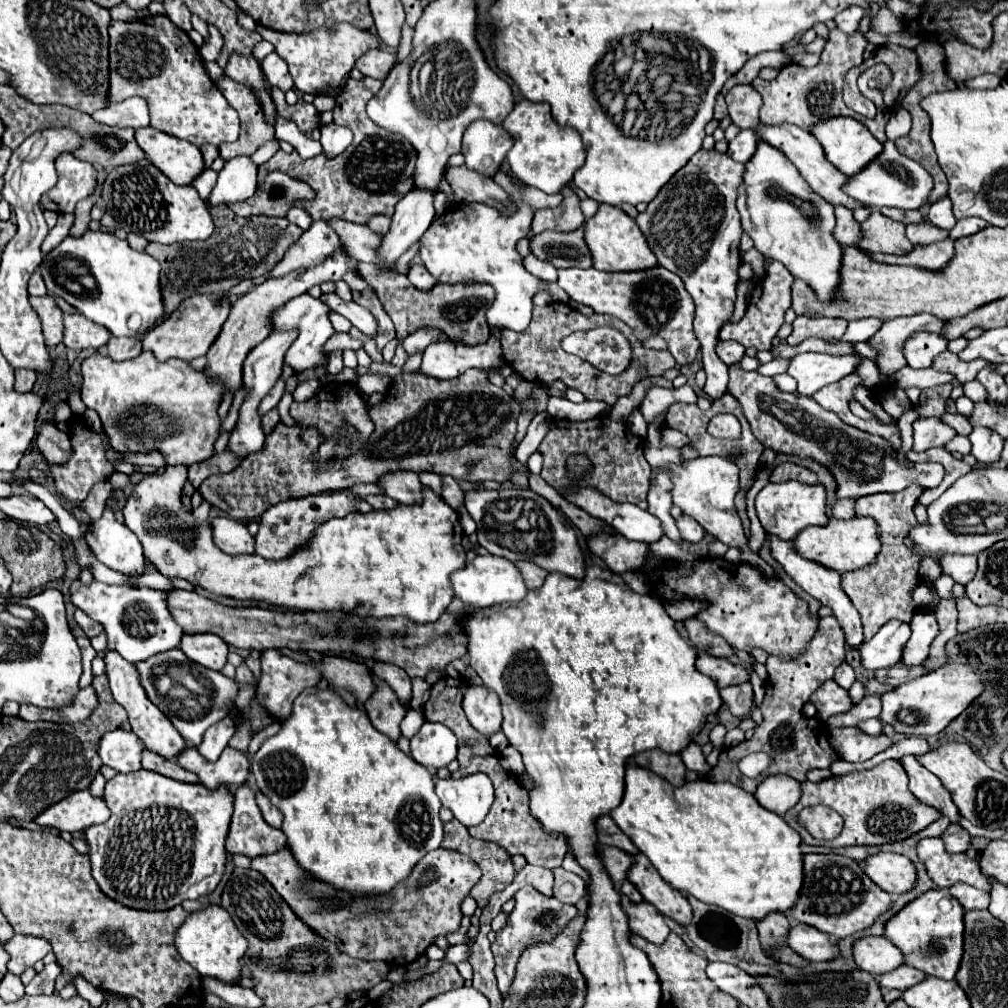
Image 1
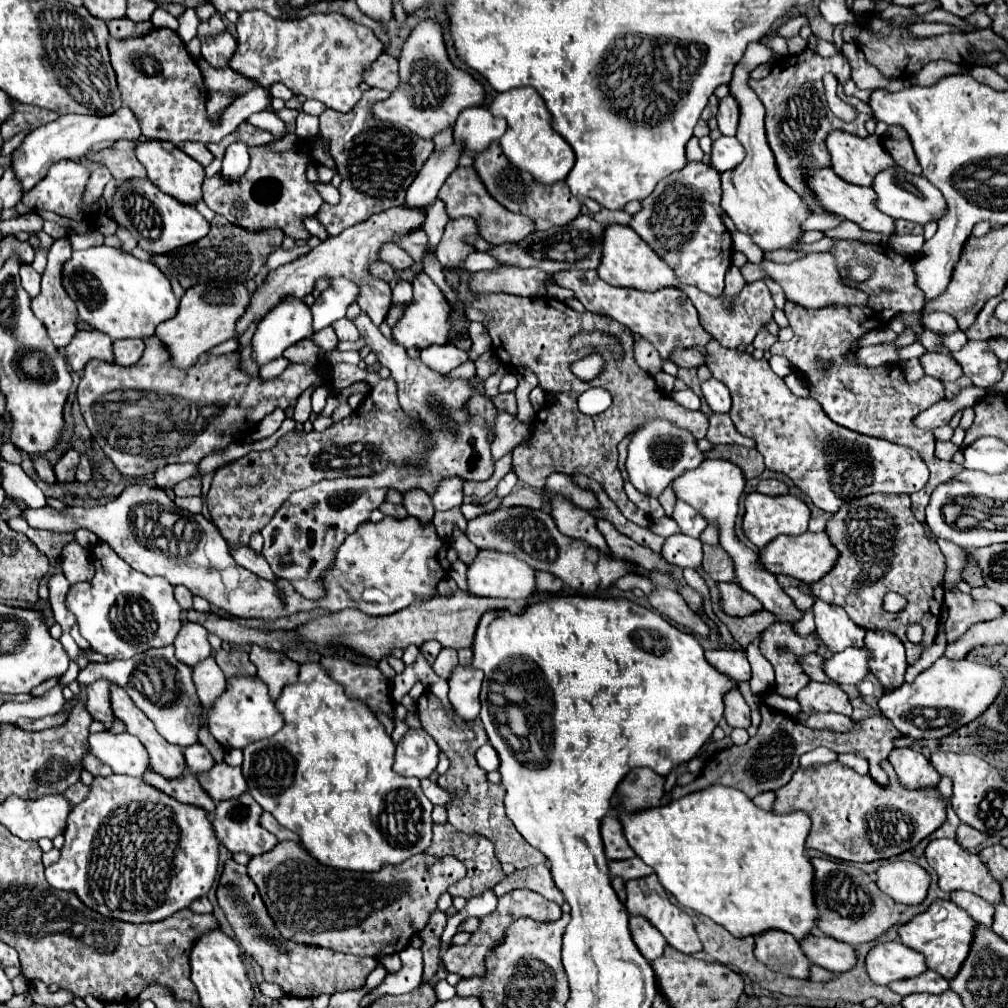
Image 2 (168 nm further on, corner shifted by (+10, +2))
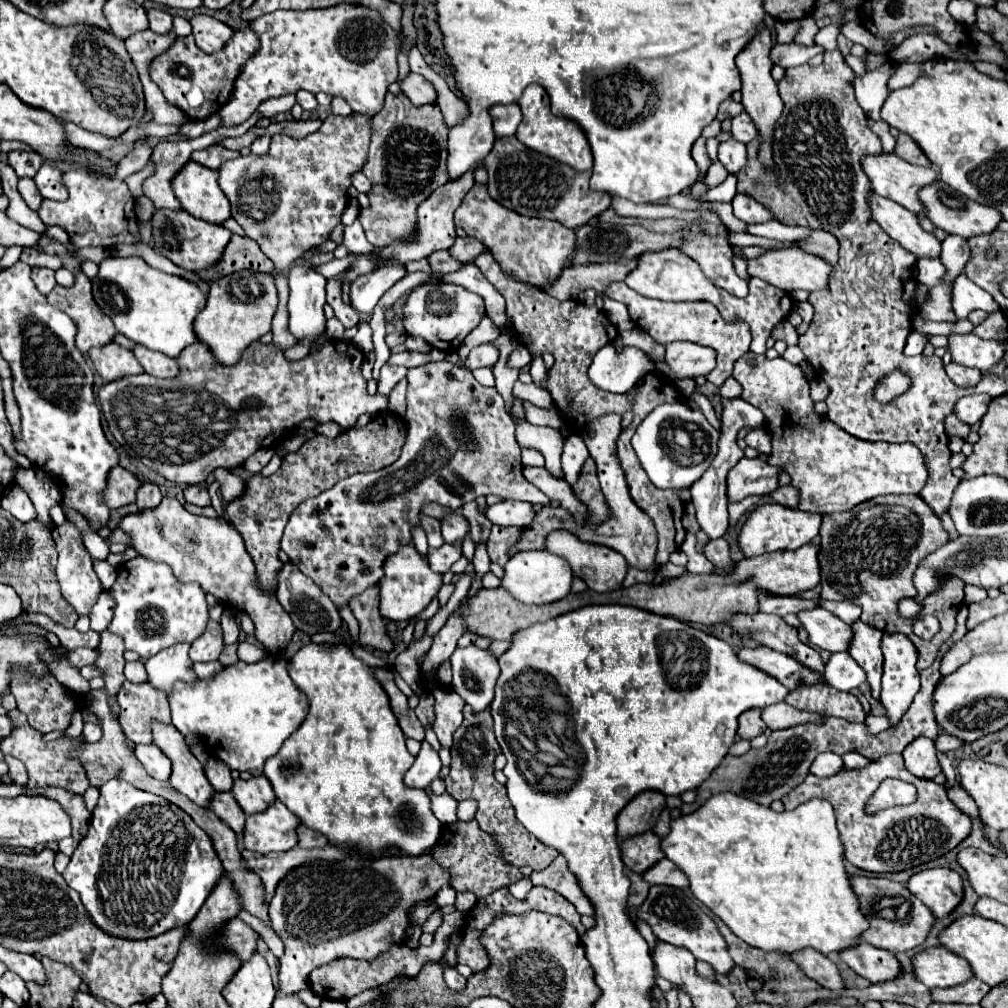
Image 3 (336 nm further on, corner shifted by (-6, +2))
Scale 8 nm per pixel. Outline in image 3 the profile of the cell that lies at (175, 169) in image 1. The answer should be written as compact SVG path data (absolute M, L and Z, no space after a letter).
M190 159L172 177L170 185L176 199L190 215L218 225L230 217L230 203L218 187L218 173L214 169Z

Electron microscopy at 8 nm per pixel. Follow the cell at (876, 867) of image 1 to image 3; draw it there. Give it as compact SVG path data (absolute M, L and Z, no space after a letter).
M936 867L914 873L908 879L906 889L940 919L962 901L962 877L952 869Z

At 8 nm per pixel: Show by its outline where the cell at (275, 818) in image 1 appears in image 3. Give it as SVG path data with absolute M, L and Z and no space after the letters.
M298 825L296 829L298 833L298 845L304 847L304 849L310 849L310 847L326 847L328 845L328 839L324 835L320 835L318 831L312 831L304 825Z

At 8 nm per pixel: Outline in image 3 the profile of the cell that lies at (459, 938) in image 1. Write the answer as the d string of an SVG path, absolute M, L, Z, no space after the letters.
M436 909L428 919L426 919L426 923L422 925L422 931L426 931L426 933L436 933L438 931L438 927L442 925L442 911L440 909Z

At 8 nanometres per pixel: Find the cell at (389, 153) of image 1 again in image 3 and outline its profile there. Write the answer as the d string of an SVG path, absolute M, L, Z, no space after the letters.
M404 93L386 95L386 103L380 115L370 119L370 129L370 147L374 147L374 155L370 155L362 167L362 173L372 183L368 191L370 207L360 209L358 221L362 223L366 239L372 245L388 245L414 233L418 203L422 203L436 187L448 181L448 129L438 105L414 107L414 103Z

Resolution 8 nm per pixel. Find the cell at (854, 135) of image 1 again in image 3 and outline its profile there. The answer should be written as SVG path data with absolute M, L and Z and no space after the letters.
M894 151L864 155L862 169L878 195L896 199L896 203L908 207L916 215L922 213L922 203L916 195L918 189L936 181L936 171L932 167L912 165L898 157Z

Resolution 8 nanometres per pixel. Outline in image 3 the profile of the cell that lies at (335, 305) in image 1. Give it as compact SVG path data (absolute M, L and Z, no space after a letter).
M432 361L426 365L408 369L408 411L404 415L408 427L408 439L402 455L390 467L356 473L338 481L332 489L300 503L284 529L280 549L290 557L304 575L308 575L324 595L332 599L336 607L346 605L352 597L372 587L382 579L382 563L398 543L412 541L410 527L418 525L418 515L424 503L436 501L444 507L458 509L480 495L498 495L500 499L528 501L532 505L550 505L550 499L542 495L522 475L520 447L514 437L514 423L504 409L496 387L480 385L472 371L450 361Z

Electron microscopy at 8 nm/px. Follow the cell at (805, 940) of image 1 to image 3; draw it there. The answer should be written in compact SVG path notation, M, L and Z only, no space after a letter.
M864 941L848 947L848 951L838 951L838 959L872 983L894 979L900 973L900 965L892 953Z

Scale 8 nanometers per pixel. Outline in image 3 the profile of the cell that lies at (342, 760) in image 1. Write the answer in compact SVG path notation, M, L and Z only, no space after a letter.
M310 643L306 647L302 647L288 663L288 673L292 675L292 681L296 683L296 687L308 697L310 701L310 711L308 711L308 717L304 719L304 723L282 743L280 751L276 755L272 755L266 763L264 763L264 775L268 777L274 793L276 793L276 799L282 801L298 819L300 823L304 823L306 827L310 829L316 829L320 831L322 835L328 837L328 841L336 847L348 847L352 851L352 855L358 855L358 857L386 857L390 855L390 849L398 849L406 855L422 855L424 851L432 849L438 841L440 841L440 831L442 831L442 823L438 821L438 817L434 815L432 811L432 805L430 805L430 797L424 789L414 789L414 787L408 787L404 783L404 775L406 771L412 767L414 763L414 757L408 753L406 745L404 745L404 733L390 709L390 703L388 703L388 695L386 691L374 681L372 677L372 671L366 663L362 663L360 659L356 659L352 655L352 651L344 645L316 645L316 643Z

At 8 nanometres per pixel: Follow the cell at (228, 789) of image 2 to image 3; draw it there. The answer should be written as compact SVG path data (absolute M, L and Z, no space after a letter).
M256 775L250 779L234 779L232 795L246 815L264 811L276 799L272 785L268 785L268 779L264 775Z

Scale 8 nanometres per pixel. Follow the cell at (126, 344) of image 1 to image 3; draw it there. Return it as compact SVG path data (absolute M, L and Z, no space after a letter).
M136 345L134 347L134 355L138 359L138 363L144 367L144 371L148 375L154 375L154 377L172 377L176 375L178 367L176 367L176 359L160 353L160 351L152 351L152 349L146 349L142 345Z

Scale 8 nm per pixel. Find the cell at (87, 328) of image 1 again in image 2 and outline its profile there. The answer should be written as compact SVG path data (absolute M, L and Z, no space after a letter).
M78 331L70 345L66 347L66 359L70 367L82 375L84 367L92 359L100 359L106 363L114 363L112 355L112 339L100 331Z

